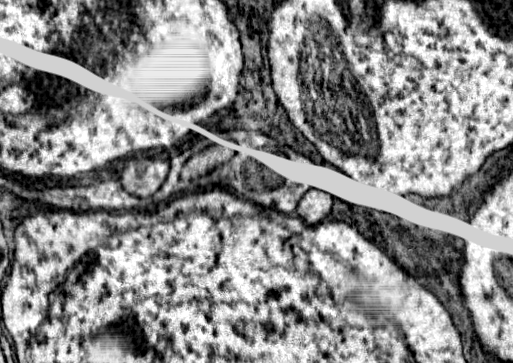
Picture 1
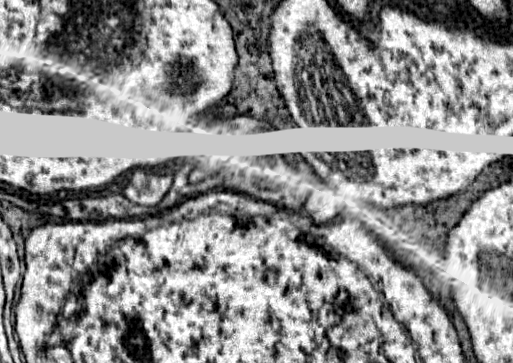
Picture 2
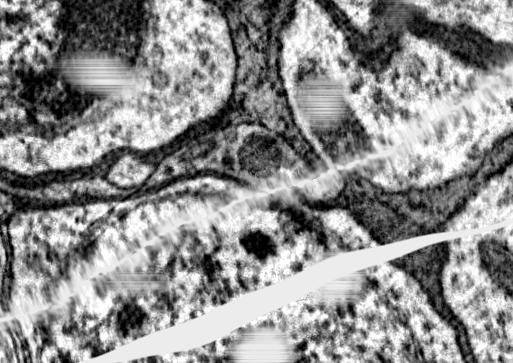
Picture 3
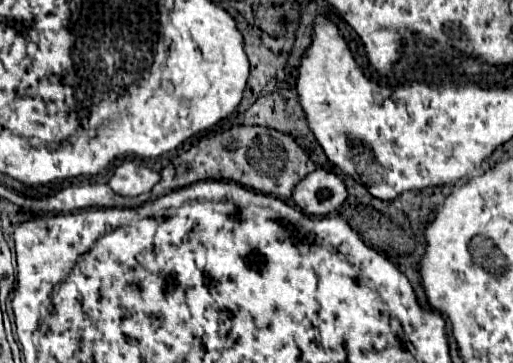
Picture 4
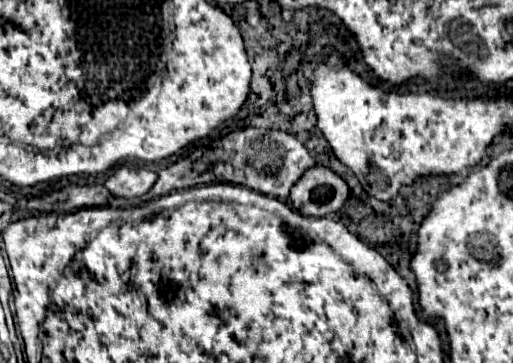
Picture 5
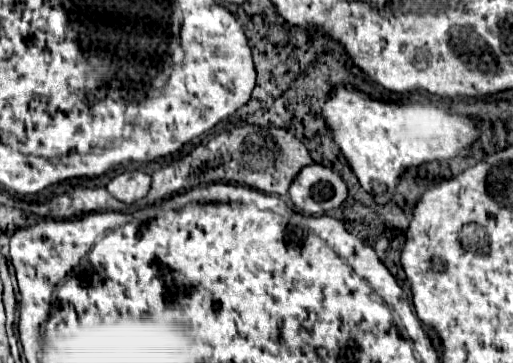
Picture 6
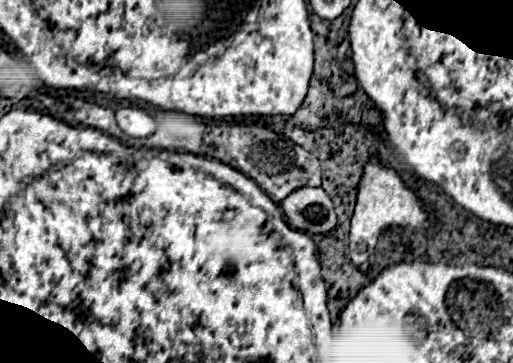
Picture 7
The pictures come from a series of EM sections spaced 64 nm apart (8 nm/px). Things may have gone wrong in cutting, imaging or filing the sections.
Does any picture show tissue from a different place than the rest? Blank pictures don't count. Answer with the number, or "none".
none

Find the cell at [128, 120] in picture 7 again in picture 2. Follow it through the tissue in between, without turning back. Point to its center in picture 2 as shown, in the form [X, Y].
[146, 189]

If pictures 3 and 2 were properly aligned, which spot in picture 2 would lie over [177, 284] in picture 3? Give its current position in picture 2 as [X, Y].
[182, 316]

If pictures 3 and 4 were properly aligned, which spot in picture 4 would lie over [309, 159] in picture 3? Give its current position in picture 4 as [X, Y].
[315, 162]

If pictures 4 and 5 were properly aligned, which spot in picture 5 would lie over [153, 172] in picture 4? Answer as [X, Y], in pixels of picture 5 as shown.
[154, 173]

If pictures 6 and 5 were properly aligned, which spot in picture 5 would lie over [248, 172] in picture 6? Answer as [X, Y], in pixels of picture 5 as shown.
[249, 174]

